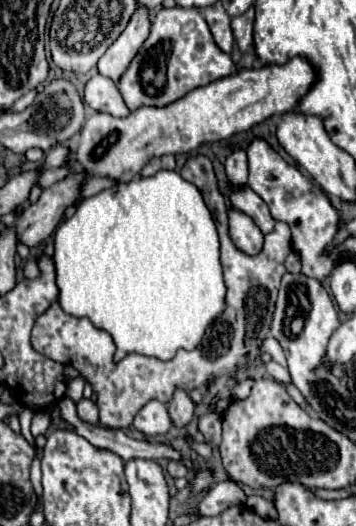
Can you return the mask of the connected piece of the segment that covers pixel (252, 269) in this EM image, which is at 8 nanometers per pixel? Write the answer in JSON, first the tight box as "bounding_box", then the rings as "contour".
{"bounding_box":[31,156,291,428],"contour":[[[207,156],[189,158],[181,170],[181,178],[195,184],[201,190],[205,204],[213,214],[219,240],[221,240],[221,266],[223,266],[223,278],[227,286],[227,308],[207,328],[201,344],[189,352],[179,350],[177,356],[167,362],[159,358],[131,354],[129,358],[123,358],[121,362],[115,364],[113,362],[115,346],[109,334],[105,334],[105,330],[97,330],[89,322],[89,318],[75,318],[75,316],[65,314],[57,302],[41,318],[37,318],[31,332],[31,346],[39,354],[55,362],[71,362],[71,366],[77,368],[85,376],[87,382],[91,382],[93,390],[97,392],[97,408],[101,416],[101,426],[127,428],[133,424],[135,414],[149,400],[169,402],[169,398],[173,396],[173,390],[177,388],[183,388],[185,392],[189,392],[193,388],[207,386],[211,378],[249,366],[253,360],[259,358],[261,344],[267,338],[269,328],[271,328],[277,290],[285,274],[285,266],[283,266],[285,254],[289,254],[291,250],[291,228],[285,222],[277,222],[273,234],[265,236],[265,246],[261,254],[247,256],[239,252],[229,238],[227,206],[219,190],[211,160]]]}

